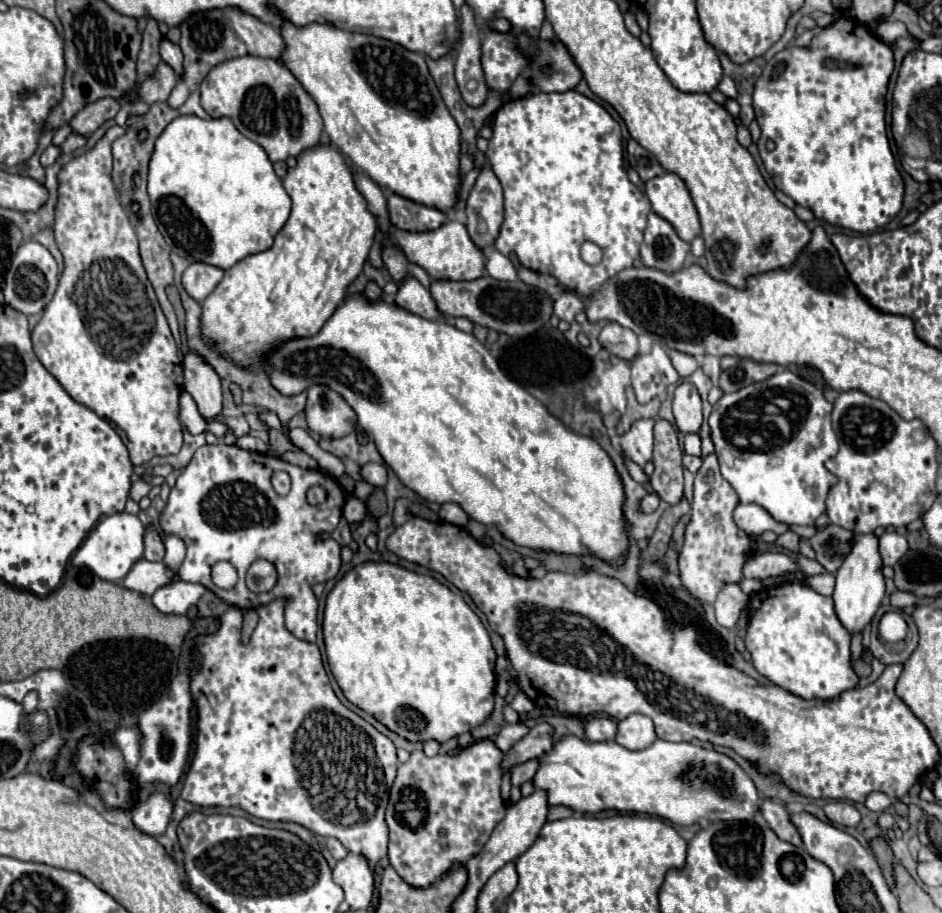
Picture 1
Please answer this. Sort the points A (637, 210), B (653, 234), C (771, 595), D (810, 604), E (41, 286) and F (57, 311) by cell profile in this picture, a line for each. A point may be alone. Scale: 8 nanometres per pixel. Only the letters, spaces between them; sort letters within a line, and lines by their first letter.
A
B
C D
E
F

